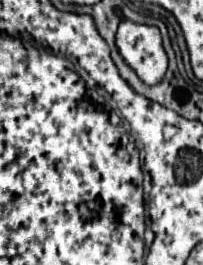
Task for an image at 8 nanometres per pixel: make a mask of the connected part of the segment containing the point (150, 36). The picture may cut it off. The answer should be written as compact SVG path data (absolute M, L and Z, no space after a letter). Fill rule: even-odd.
M122 19L116 33L116 47L146 85L160 83L168 69L168 55L162 47L158 27Z

